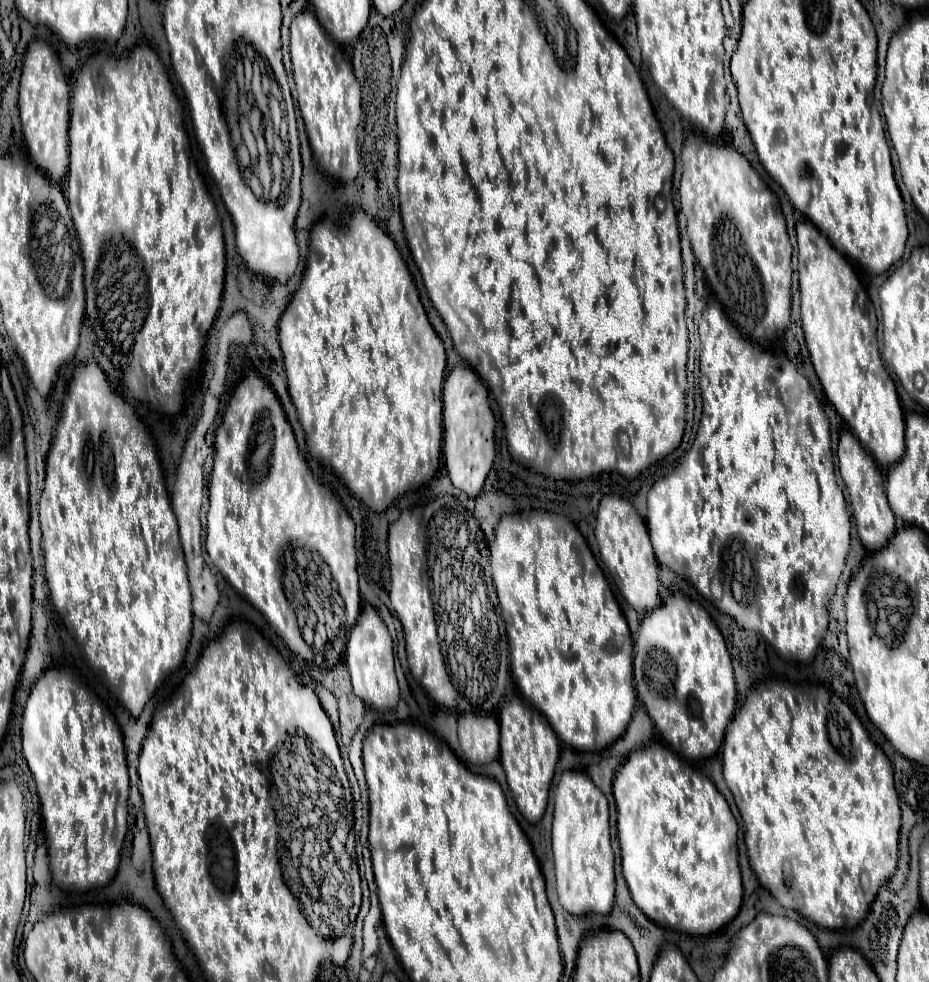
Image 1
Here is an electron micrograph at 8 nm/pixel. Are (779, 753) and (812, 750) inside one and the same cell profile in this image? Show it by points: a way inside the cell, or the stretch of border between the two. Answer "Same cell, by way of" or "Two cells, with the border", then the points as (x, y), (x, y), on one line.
Same cell, by way of (795, 756), (800, 747)

